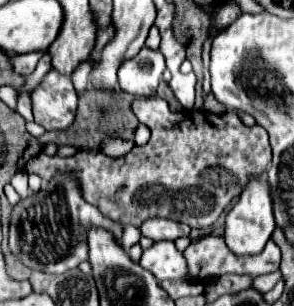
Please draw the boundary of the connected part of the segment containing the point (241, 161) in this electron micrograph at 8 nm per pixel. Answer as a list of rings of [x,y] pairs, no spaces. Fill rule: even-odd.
[[[155,95],[151,99],[133,99],[131,109],[137,115],[137,119],[151,129],[151,139],[145,145],[133,145],[133,149],[127,155],[121,155],[119,159],[111,159],[105,153],[85,153],[85,151],[69,159],[47,157],[45,153],[39,153],[27,161],[25,171],[39,175],[43,181],[51,179],[51,175],[59,175],[59,171],[71,171],[71,175],[79,179],[83,199],[87,199],[87,203],[91,203],[103,215],[121,225],[141,227],[141,223],[147,219],[165,217],[185,223],[191,229],[205,229],[219,219],[225,207],[229,207],[231,201],[241,195],[243,187],[251,179],[257,179],[269,167],[271,147],[267,131],[259,125],[253,127],[243,125],[241,119],[231,111],[221,115],[195,109],[175,113],[169,109],[165,99]]]

